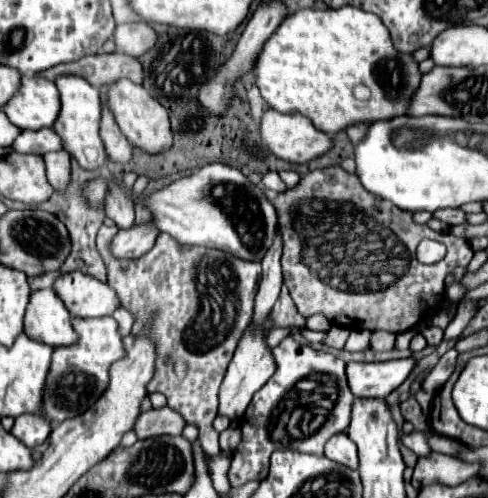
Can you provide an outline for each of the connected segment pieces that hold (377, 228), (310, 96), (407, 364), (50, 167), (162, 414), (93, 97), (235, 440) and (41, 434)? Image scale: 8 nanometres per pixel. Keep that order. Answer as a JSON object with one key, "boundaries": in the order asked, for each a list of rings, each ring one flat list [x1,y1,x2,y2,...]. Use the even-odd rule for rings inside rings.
{"boundaries":[[[326,167,310,171,294,189,284,193,266,191,268,199,278,211,278,223,284,235,282,273,290,295,304,317,322,313,334,325,402,333,430,319,444,301,444,279,456,267,464,263,464,249,472,249,470,243,452,233,438,233,428,225,414,221,410,211,402,211,390,201,382,201,368,193,356,175,346,173,342,167],[422,239,434,239,446,245,446,257,434,265,424,265,416,259,416,247]],[[352,5,288,15,258,51,252,75,262,99,274,111,298,111,330,135,352,123,404,115,420,83,412,55,394,49,388,29,374,13]],[[398,359,382,363,348,363,346,375,356,397,388,397,414,371,416,361]],[[64,149,52,151,44,155,44,163,50,185,54,189,64,189,70,181,70,155]],[[162,407,162,409,150,409,142,413,142,417,138,417,136,421,134,431,138,439,146,439,158,435,182,435,184,427,186,421,182,421,180,413,174,413,174,409,170,407]],[[58,77,56,87,60,91,62,109,54,123,54,131,60,135,64,149,78,161,82,169,98,169,106,163,108,155,104,149,104,141,100,137,100,119,102,119,102,103,100,93,82,77]],[[232,423,226,431,220,433,220,447,224,453,234,453,238,445,242,443,242,431,238,429,238,423]],[[22,415,22,417,16,419,10,433,18,441,22,441,28,449,32,449,36,445,42,445,48,439,50,431,52,431,52,427,50,427,50,423,46,419,36,417,36,415]]]}

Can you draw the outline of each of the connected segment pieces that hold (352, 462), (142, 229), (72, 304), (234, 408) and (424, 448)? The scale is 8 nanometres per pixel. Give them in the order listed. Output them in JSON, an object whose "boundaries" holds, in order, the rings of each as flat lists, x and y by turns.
{"boundaries":[[[338,433,334,435,328,443,326,443,326,451,324,455,340,465,346,465,350,469,358,469,358,453,356,453,356,445,350,441,350,437,346,433]],[[134,225,128,231,118,231,110,243,110,253,118,259,138,259,154,247,158,229,154,225]],[[80,271,62,275,54,289,74,317,106,317,120,307,118,293,108,283]],[[272,311,260,323,250,321,246,333,242,335,242,341,238,341,238,349,234,351,234,357,232,357,232,361,228,365,228,371,226,371,226,377,222,381,218,415,226,415,230,419,242,417,242,413,246,411,252,395,274,375,276,361,274,361,274,355,272,355,272,347,268,347,268,343,266,343,266,335,272,329,274,329]],[[412,431,408,435,402,437,402,445,408,447,410,451,414,451,418,457,428,457,432,453,428,439,430,439,430,431]]]}

